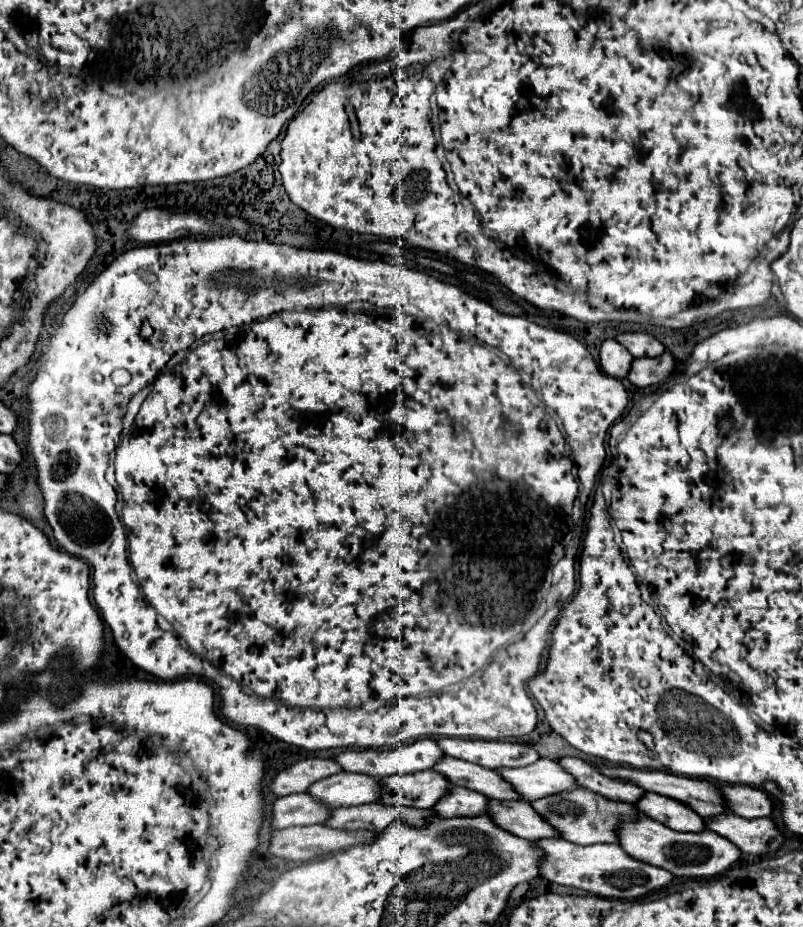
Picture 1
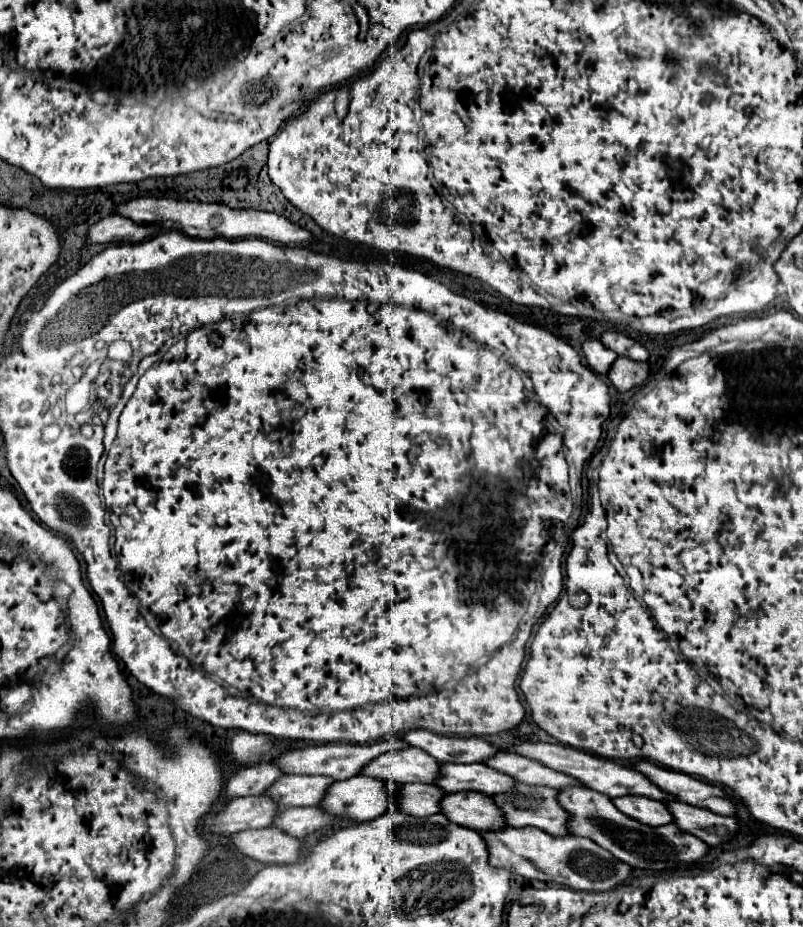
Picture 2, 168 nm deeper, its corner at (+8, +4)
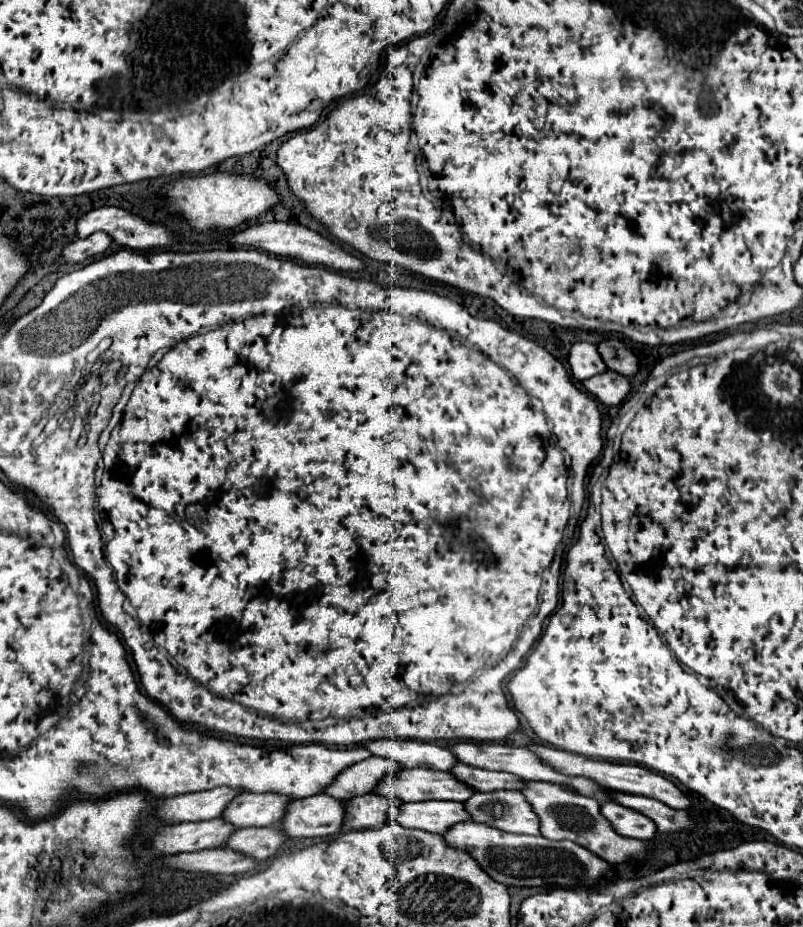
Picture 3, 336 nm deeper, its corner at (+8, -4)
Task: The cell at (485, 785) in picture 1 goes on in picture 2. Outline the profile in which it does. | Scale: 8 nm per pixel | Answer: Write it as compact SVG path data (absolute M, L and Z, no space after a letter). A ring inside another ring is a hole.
M402 748L374 758L362 768L360 774L394 784L430 782L438 776L438 762L430 760L426 752L418 752L418 748Z

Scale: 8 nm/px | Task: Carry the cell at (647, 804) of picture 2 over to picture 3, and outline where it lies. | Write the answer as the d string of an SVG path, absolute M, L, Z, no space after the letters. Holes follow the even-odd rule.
M602 802L602 814L612 822L616 832L622 836L652 840L658 832L654 820L650 820L648 816L642 816L640 812L634 812L634 808L626 808L622 804Z

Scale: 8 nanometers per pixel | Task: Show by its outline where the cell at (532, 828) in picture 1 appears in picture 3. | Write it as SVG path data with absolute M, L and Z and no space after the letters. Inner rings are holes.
M428 800L428 802L414 802L414 804L408 802L398 806L398 810L390 814L390 820L398 822L400 826L446 834L446 828L452 828L458 822L466 822L470 820L470 816L466 816L464 804Z

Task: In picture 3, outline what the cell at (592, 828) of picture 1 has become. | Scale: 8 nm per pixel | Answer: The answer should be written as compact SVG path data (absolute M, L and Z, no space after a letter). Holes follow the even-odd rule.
M496 790L496 792L476 792L468 802L466 810L470 812L474 822L488 824L492 828L514 832L514 834L540 834L538 816L522 792L512 790Z

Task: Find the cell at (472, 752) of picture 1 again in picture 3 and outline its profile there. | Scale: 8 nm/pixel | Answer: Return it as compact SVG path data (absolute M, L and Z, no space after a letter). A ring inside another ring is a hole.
M384 738L372 740L366 748L374 756L384 756L400 764L402 768L432 768L450 772L458 760L454 760L452 752L442 744L420 742L420 740L402 740L402 738Z

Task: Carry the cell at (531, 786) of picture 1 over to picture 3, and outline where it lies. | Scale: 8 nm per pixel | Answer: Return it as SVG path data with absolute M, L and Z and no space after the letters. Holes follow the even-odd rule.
M412 768L386 776L386 780L374 790L376 794L390 796L400 802L424 802L424 800L454 800L466 802L474 788L466 788L450 772L434 772L430 768Z

